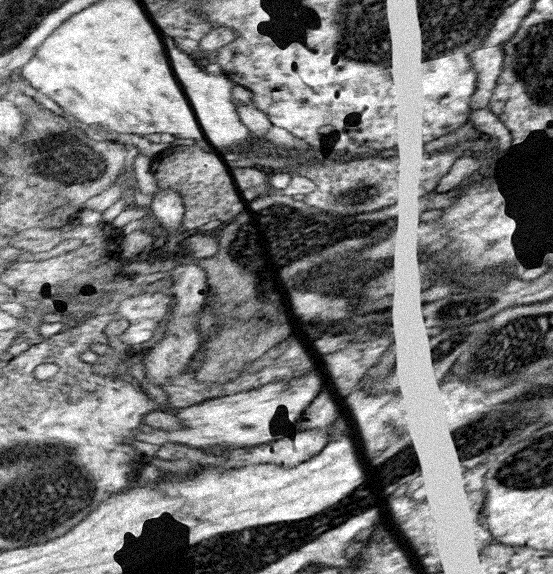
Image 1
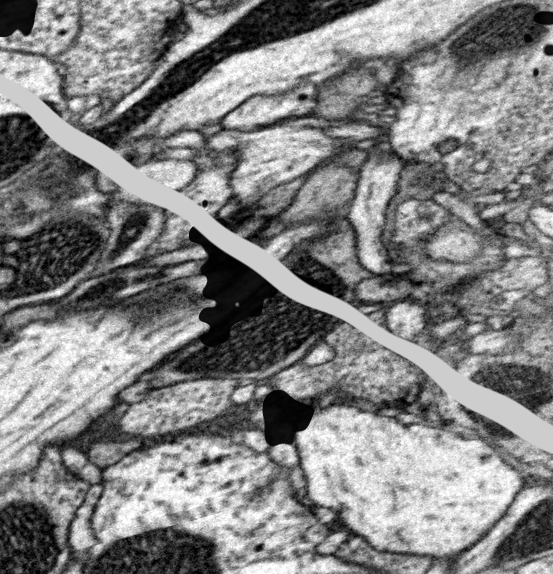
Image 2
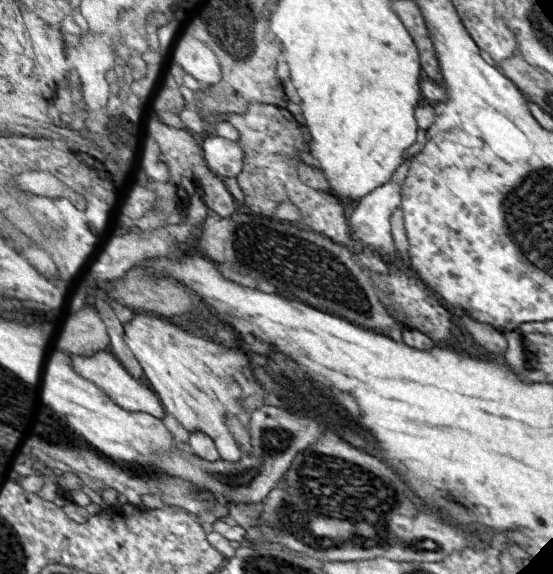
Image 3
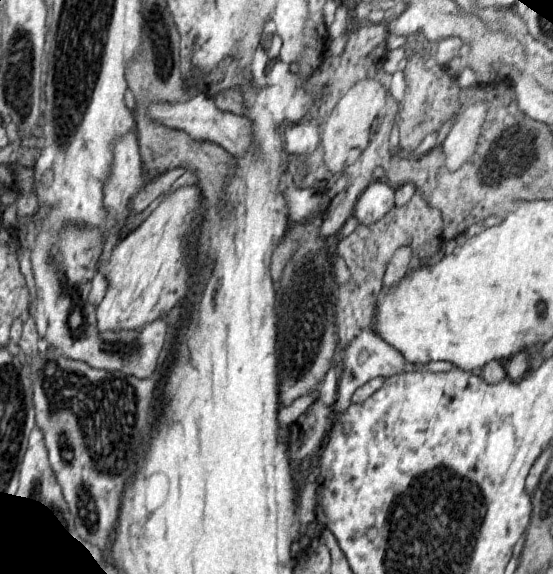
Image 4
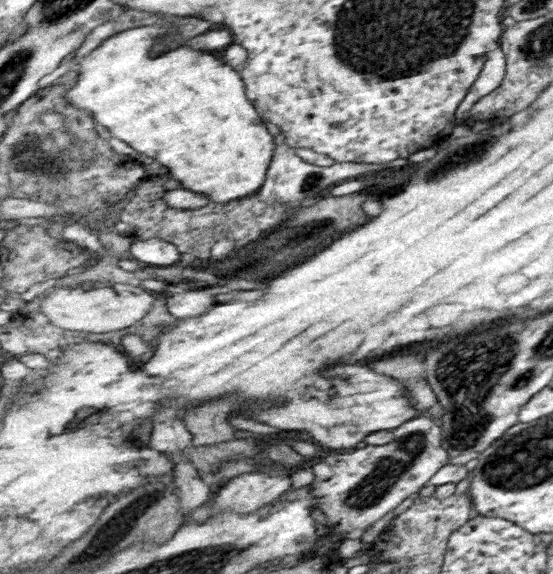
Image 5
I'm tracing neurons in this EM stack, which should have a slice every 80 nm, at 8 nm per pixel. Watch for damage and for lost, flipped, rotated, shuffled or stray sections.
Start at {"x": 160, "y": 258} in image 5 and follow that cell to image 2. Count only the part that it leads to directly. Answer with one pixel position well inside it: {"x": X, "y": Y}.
{"x": 406, "y": 321}

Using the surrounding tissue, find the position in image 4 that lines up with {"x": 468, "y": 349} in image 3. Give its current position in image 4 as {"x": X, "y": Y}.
{"x": 288, "y": 493}

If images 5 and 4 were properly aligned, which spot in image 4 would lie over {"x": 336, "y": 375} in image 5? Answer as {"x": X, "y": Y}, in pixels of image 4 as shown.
{"x": 170, "y": 292}

